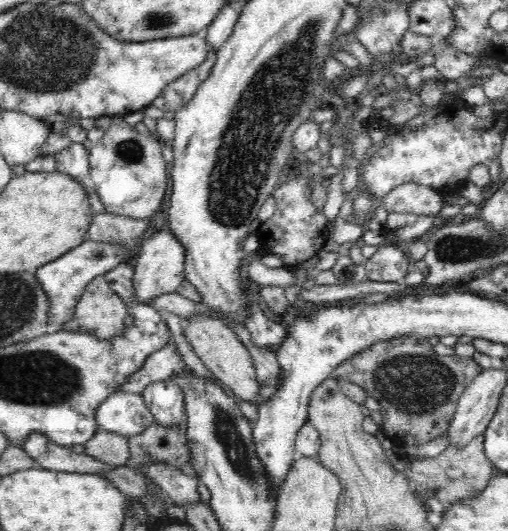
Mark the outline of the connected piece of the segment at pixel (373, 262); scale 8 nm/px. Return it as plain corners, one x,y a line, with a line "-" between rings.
397,243
379,246
365,263
366,275
371,281
401,282
412,268
411,260

